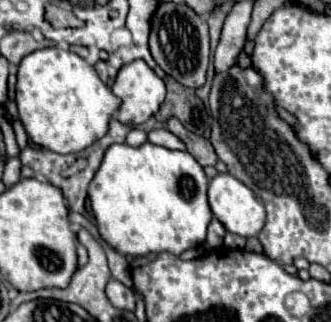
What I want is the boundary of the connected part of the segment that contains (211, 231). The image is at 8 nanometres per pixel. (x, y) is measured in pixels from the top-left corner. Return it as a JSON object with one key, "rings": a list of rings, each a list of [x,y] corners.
{"rings":[[[212,219],[212,223],[208,225],[208,239],[206,239],[208,247],[212,247],[212,249],[214,249],[214,247],[222,247],[224,235],[226,235],[224,225],[222,225],[218,219]]]}

